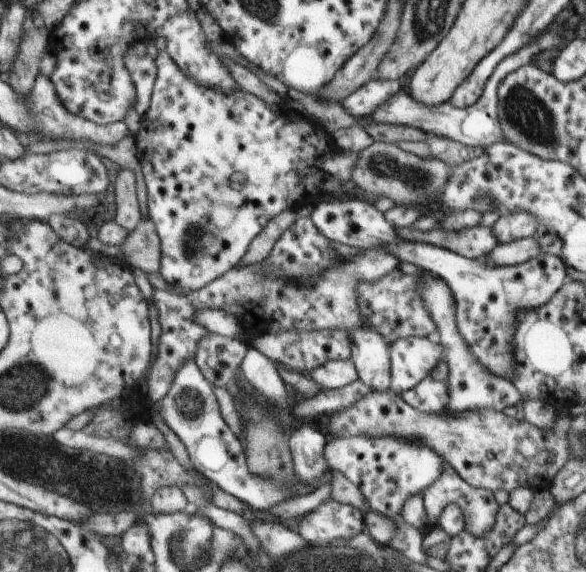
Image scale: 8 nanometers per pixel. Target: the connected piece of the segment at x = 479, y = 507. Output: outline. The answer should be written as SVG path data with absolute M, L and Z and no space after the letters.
M445 465L441 475L425 490L422 491L422 502L428 528L439 527L438 522L445 507L457 504L464 517L464 531L473 537L487 536L496 523L499 506L493 498L492 491L485 488L476 488L468 484L451 466Z

